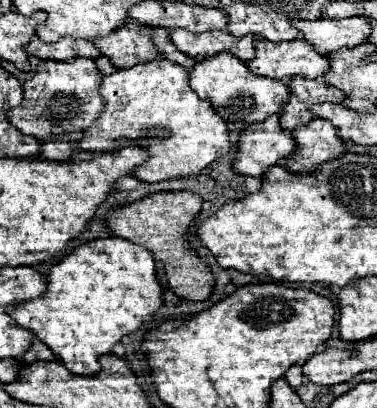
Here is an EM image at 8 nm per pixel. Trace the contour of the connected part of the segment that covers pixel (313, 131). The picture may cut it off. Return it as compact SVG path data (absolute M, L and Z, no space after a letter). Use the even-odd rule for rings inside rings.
M312 119L308 125L300 125L292 133L296 137L296 153L288 157L288 169L310 173L320 163L330 161L344 153L344 143L338 139L336 129L330 121Z

